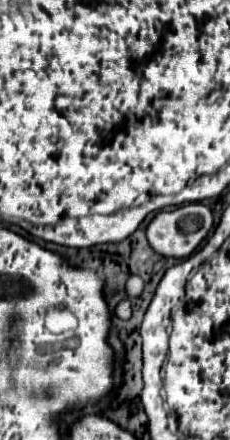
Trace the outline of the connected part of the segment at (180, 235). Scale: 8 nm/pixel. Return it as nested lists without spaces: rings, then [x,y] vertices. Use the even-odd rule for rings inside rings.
[[[189,203],[189,205],[173,209],[173,211],[157,213],[151,219],[151,223],[147,225],[147,239],[149,239],[151,247],[159,255],[185,259],[201,245],[201,241],[207,237],[211,227],[213,227],[213,213],[211,213],[211,209],[207,205],[201,205],[201,203]]]

